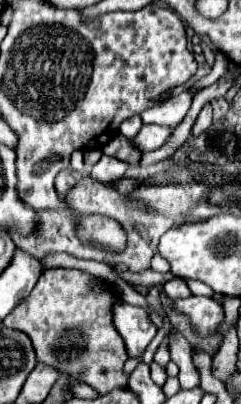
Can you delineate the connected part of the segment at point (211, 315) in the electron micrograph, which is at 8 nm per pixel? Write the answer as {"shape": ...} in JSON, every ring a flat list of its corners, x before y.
{"shape":[[191,295,189,299,177,299,171,301,173,307,181,313,185,313,199,329,199,333,205,337,209,333,217,333,221,321,223,321,223,307,217,305,211,297,195,297]]}

